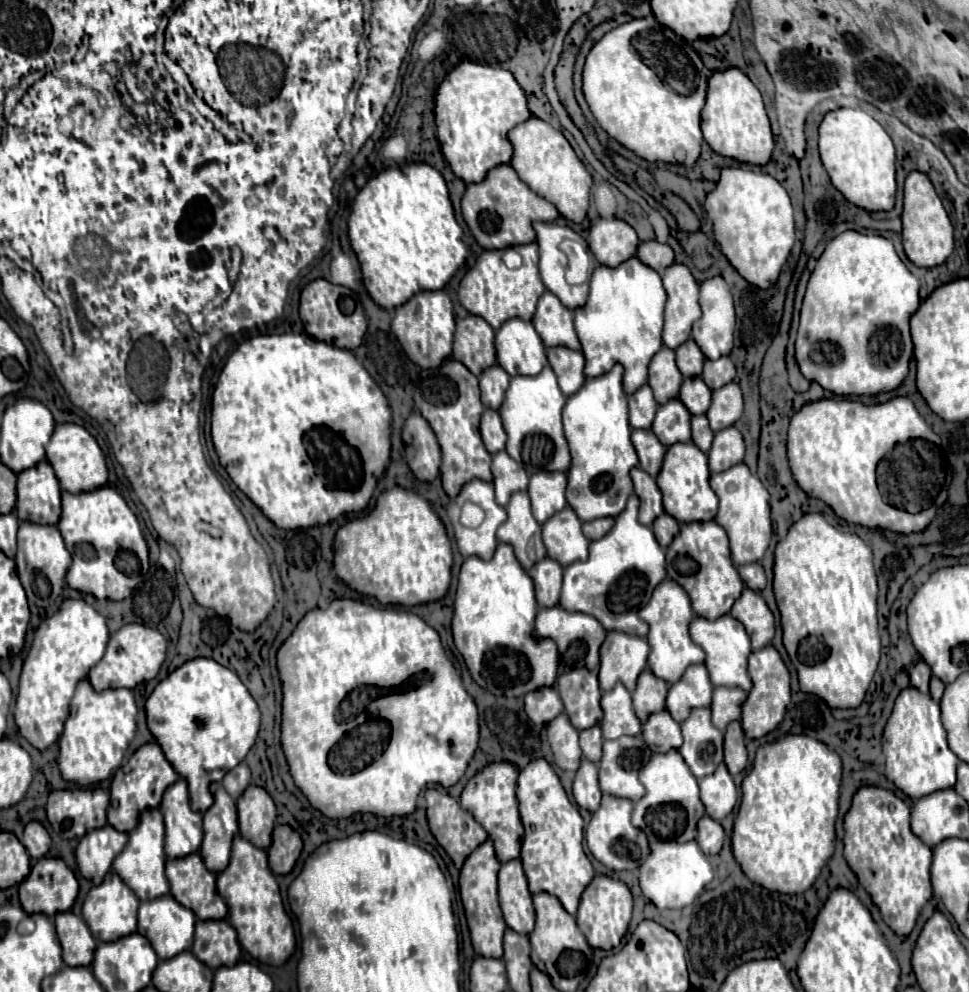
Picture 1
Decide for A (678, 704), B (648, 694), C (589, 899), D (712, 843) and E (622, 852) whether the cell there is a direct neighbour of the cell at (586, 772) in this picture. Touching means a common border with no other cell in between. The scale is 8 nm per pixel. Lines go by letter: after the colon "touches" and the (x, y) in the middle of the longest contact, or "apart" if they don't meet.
A: apart
B: apart
C: apart
D: apart
E: touches (600, 803)

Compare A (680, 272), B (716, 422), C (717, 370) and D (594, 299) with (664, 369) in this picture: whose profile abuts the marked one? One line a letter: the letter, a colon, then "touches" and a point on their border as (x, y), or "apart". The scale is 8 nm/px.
A: touches (669, 347)
B: apart
C: apart
D: touches (650, 362)

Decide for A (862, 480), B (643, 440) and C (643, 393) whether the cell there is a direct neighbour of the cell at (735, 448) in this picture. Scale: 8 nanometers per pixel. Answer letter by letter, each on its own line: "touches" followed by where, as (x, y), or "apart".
A: apart
B: apart
C: apart

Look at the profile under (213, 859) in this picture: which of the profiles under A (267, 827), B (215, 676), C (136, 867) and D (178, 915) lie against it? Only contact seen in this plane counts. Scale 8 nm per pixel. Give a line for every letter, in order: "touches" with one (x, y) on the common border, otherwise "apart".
A: touches (237, 817)
B: touches (211, 794)
C: apart
D: apart

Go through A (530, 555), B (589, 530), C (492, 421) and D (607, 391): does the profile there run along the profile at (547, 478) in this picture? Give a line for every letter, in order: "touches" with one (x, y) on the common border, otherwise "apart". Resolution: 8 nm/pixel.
A: touches (531, 509)
B: apart
C: apart
D: touches (566, 489)

